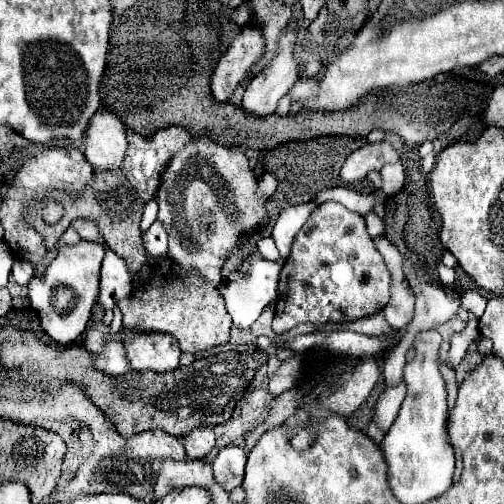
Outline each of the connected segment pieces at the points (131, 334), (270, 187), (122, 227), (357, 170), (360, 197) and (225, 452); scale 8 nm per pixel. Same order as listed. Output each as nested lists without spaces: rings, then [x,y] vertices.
[[[121,329],[117,333],[121,339],[129,367],[135,371],[155,371],[165,373],[179,365],[179,343],[167,333],[143,333],[141,329]]]
[[[265,173],[259,181],[259,195],[263,195],[265,199],[273,195],[273,191],[277,189],[277,175],[275,173]]]
[[[165,127],[151,137],[141,137],[133,129],[127,129],[127,137],[129,137],[129,151],[125,155],[121,169],[97,171],[93,175],[91,185],[77,199],[65,199],[63,217],[53,225],[43,223],[43,239],[47,249],[53,249],[57,239],[63,235],[63,231],[69,227],[73,219],[91,219],[99,227],[107,246],[111,247],[119,257],[123,257],[131,273],[137,275],[141,267],[147,261],[151,261],[143,249],[143,233],[139,229],[143,207],[149,199],[153,199],[155,191],[159,189],[163,169],[167,169],[171,157],[175,157],[175,153],[179,153],[191,141],[191,135],[187,133],[185,127]]]
[[[379,141],[379,143],[367,143],[353,151],[347,161],[341,167],[341,179],[345,183],[355,183],[367,177],[369,171],[381,169],[385,163],[399,161],[399,153],[393,149],[391,143]]]
[[[331,187],[331,189],[323,189],[315,195],[315,203],[325,203],[325,201],[337,201],[341,205],[345,205],[347,209],[359,213],[359,215],[367,215],[369,211],[373,211],[373,205],[377,201],[385,201],[387,195],[381,191],[375,193],[357,193],[349,187]]]
[[[223,447],[219,455],[213,461],[213,471],[215,471],[215,481],[225,489],[233,491],[243,483],[245,475],[245,463],[247,455],[241,447]]]

